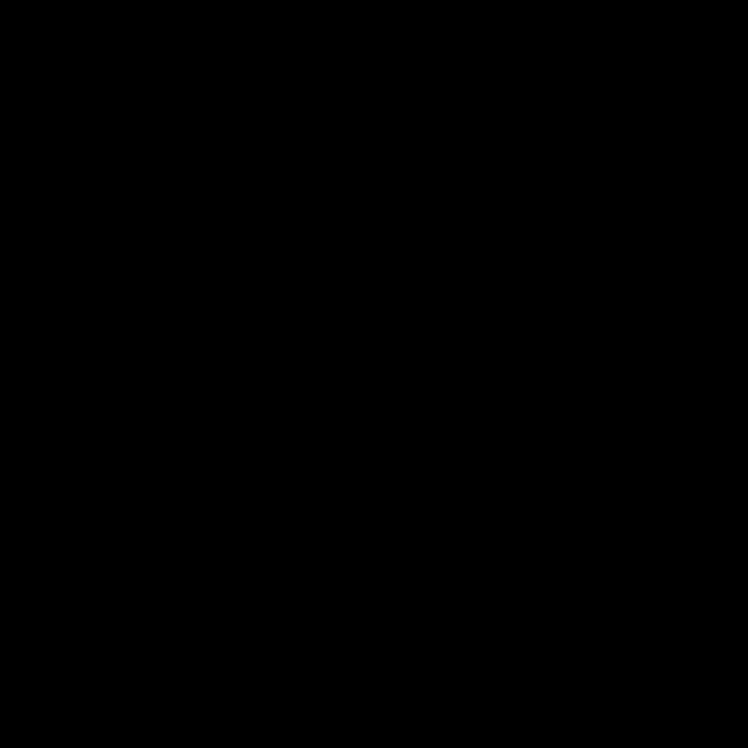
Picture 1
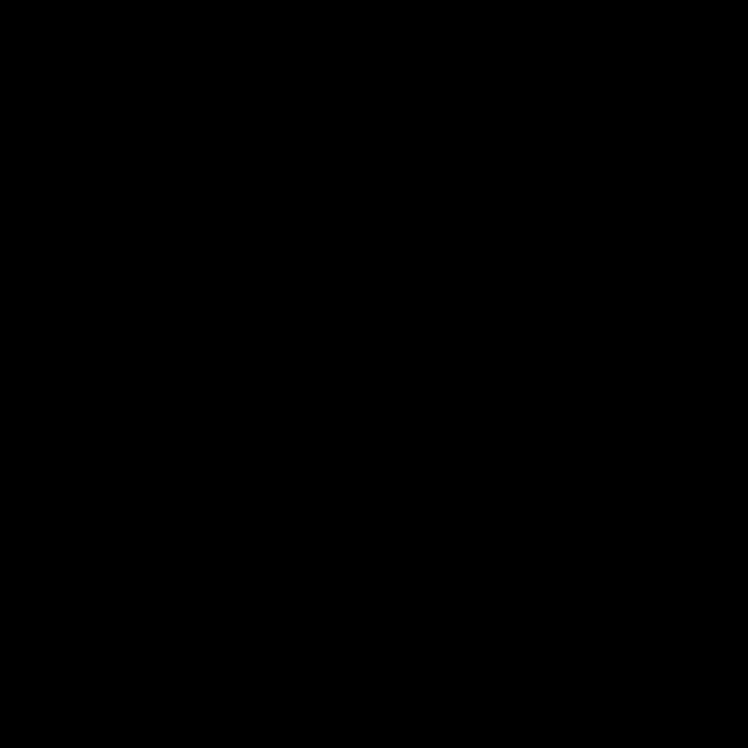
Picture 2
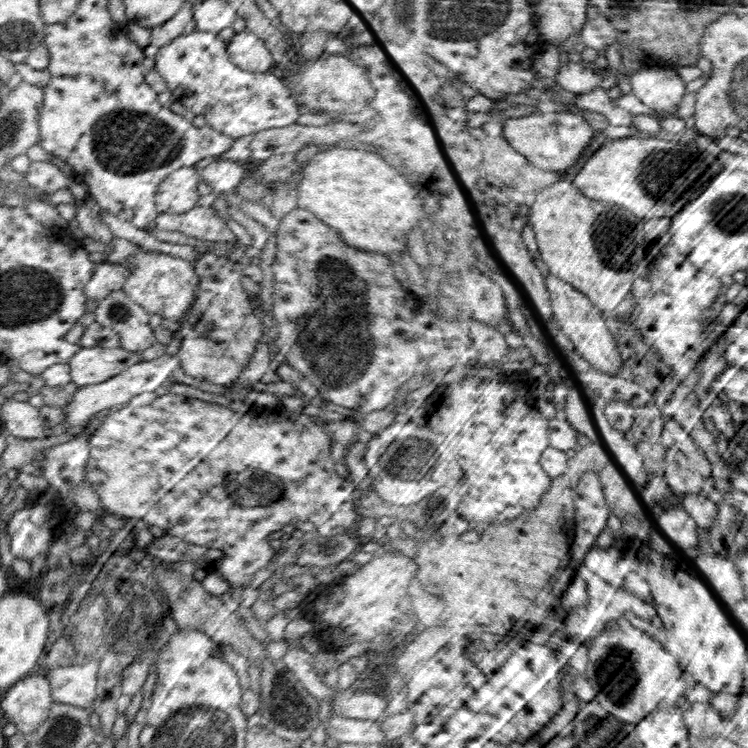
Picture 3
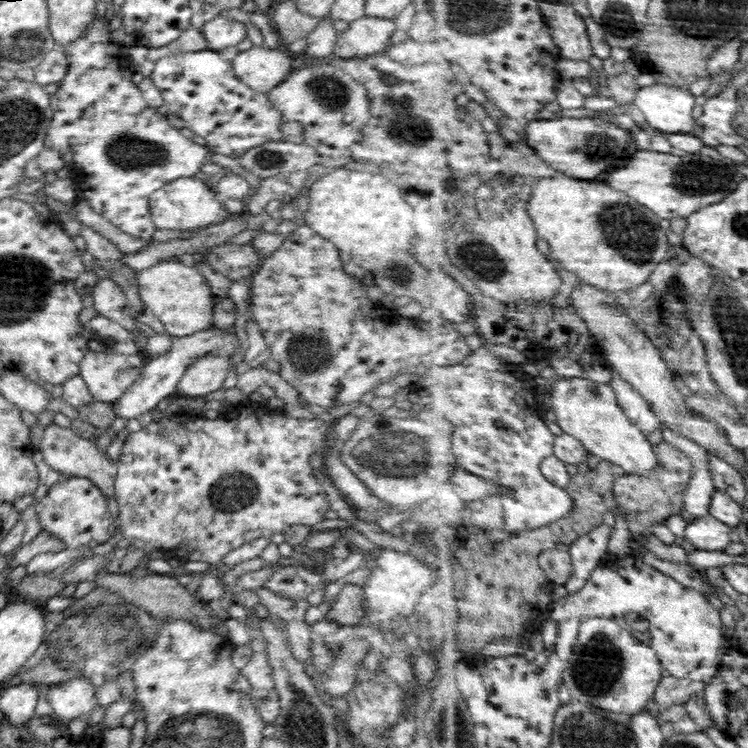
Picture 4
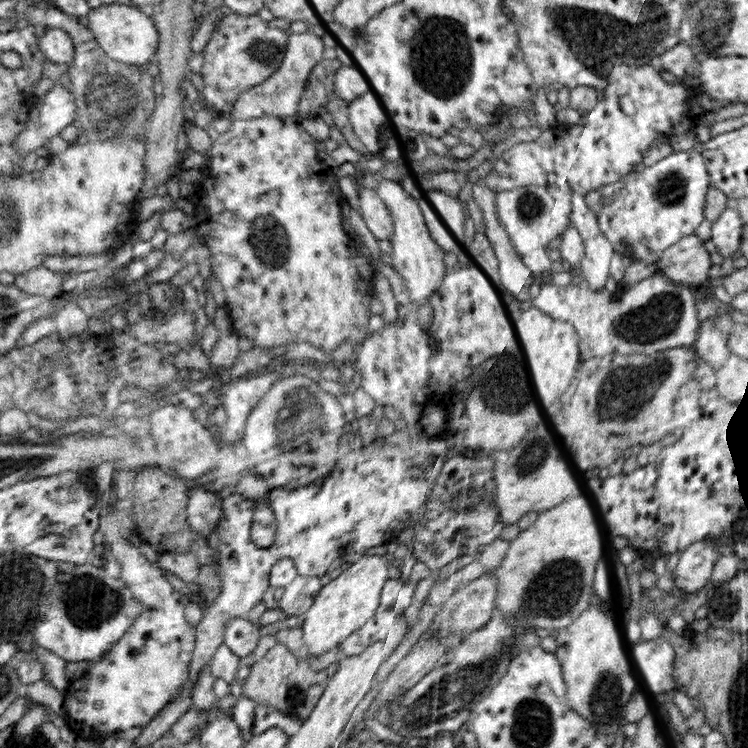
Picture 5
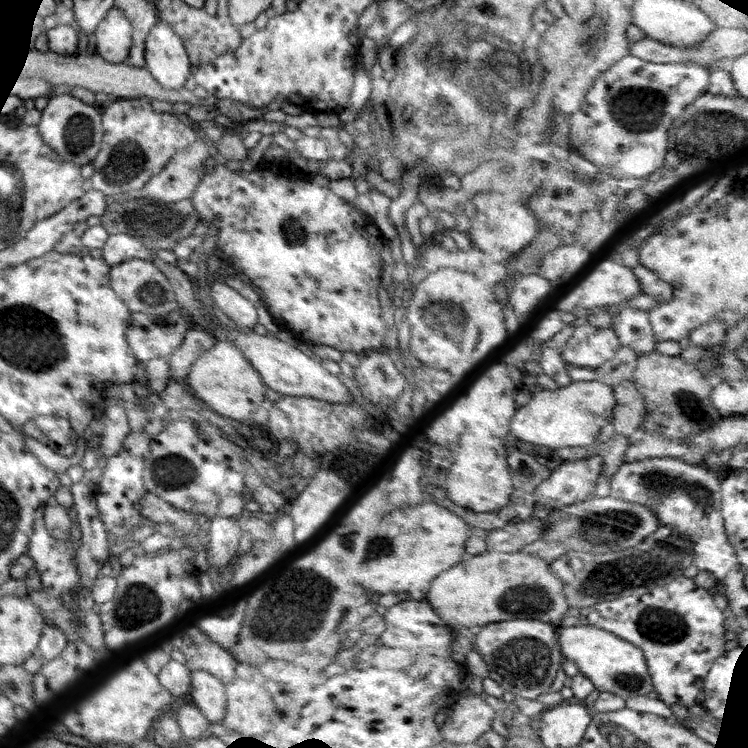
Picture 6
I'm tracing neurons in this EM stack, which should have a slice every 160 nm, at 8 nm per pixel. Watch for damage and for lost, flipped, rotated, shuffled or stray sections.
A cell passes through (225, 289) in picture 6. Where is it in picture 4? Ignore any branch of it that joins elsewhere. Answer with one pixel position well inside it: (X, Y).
(207, 374)

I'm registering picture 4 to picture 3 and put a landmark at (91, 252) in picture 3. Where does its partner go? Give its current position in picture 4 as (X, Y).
(76, 243)

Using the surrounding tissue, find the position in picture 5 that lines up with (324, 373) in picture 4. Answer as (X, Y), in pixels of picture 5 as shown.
(394, 345)

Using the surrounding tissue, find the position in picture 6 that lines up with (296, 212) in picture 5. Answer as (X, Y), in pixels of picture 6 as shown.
(253, 241)

